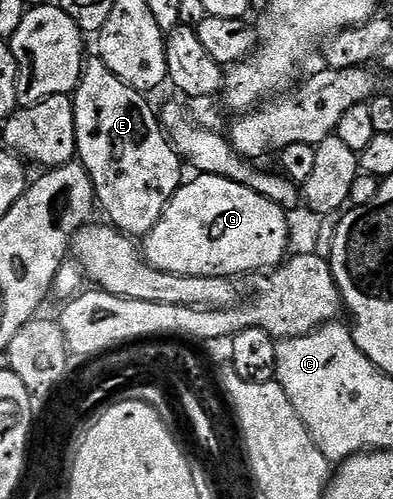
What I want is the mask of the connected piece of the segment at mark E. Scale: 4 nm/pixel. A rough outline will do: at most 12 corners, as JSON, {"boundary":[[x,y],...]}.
{"boundary":[[96,57],[71,98],[96,206],[149,235],[183,160]]}

